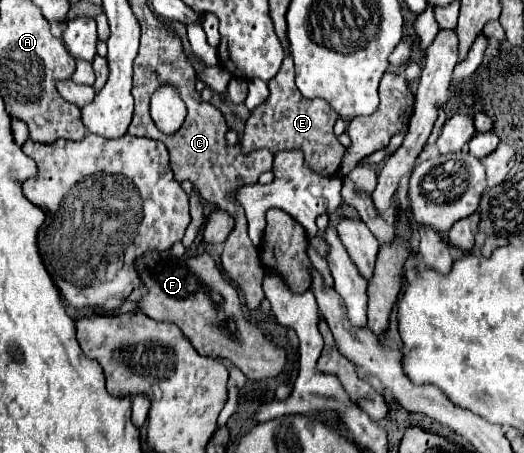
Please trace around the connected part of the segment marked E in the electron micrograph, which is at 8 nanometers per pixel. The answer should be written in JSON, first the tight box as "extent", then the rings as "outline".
{"extent":[241,55,345,177],"outline":[[[285,55],[283,67],[279,75],[269,81],[269,99],[265,105],[259,105],[247,119],[241,149],[245,153],[257,149],[269,149],[271,153],[285,151],[285,149],[301,149],[305,155],[305,163],[319,175],[333,177],[339,171],[345,147],[337,141],[333,133],[333,125],[337,121],[337,113],[325,103],[323,99],[305,99],[295,87],[293,79],[293,63],[289,55]]]}

